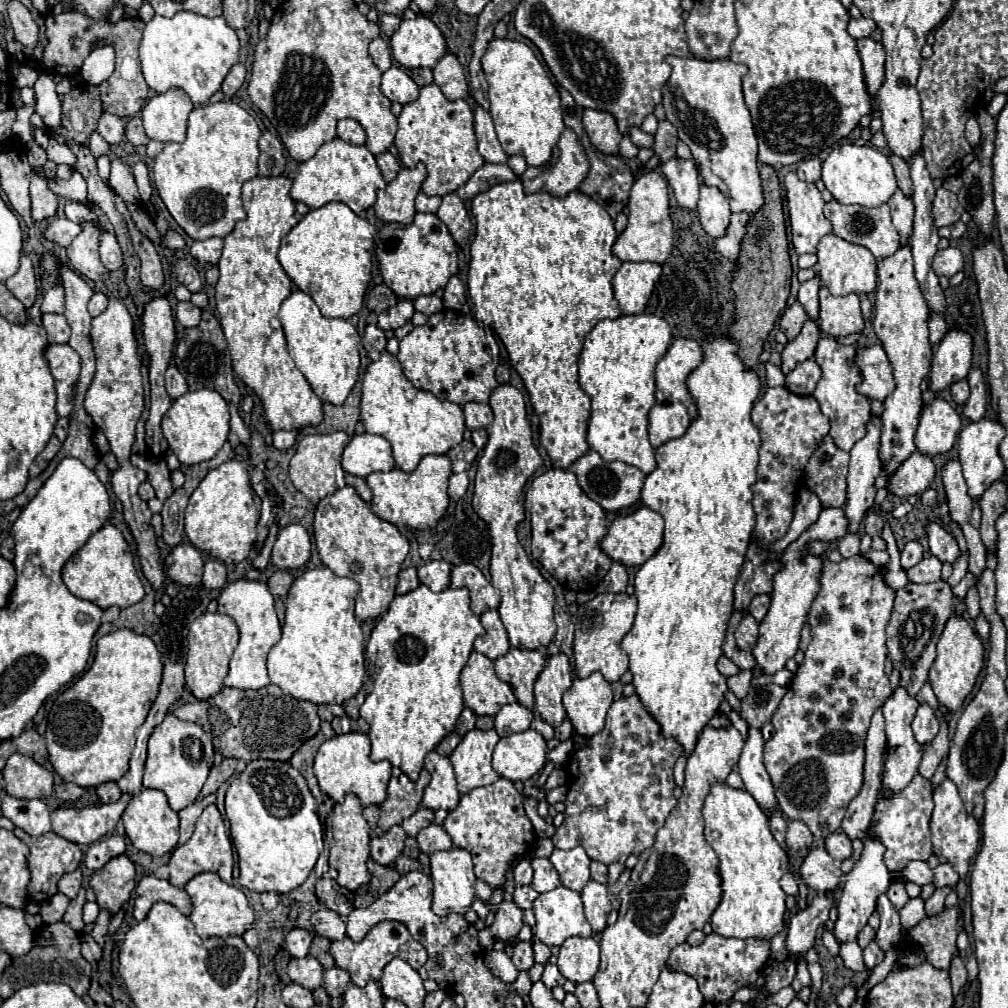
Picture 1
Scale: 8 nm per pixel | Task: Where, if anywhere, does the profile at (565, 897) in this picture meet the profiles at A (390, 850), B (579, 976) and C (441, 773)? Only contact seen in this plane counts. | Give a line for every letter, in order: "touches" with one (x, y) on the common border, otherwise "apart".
A: apart
B: touches (578, 936)
C: apart

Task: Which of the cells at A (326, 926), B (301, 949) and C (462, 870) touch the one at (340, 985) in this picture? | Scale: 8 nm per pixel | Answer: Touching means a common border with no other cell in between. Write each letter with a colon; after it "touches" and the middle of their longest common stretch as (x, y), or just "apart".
A: apart
B: apart
C: apart

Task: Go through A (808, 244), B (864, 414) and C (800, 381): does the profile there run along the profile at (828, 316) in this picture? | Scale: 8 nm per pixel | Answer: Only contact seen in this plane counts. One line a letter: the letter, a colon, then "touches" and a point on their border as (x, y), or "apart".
A: apart
B: touches (830, 335)
C: apart

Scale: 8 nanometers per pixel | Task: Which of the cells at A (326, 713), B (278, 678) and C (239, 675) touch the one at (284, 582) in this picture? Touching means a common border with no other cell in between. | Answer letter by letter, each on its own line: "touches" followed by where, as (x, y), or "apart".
A: apart
B: touches (285, 600)
C: touches (273, 604)

